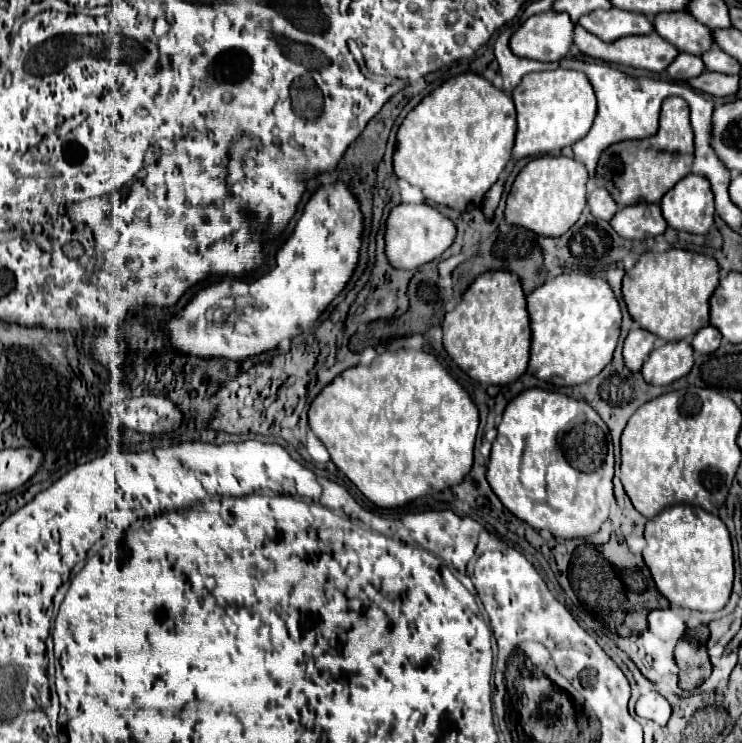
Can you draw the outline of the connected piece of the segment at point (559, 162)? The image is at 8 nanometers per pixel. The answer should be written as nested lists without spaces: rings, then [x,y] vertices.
[[[564,156],[534,158],[520,170],[512,184],[504,210],[506,222],[514,226],[524,226],[542,236],[562,236],[578,222],[586,206],[586,182],[588,172],[578,160]]]

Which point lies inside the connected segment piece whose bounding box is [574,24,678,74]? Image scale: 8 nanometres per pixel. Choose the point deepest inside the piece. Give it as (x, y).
(651, 52)

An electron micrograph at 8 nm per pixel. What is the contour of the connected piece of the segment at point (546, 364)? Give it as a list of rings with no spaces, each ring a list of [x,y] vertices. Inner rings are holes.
[[[584,270],[560,274],[526,296],[526,310],[530,314],[530,328],[532,328],[530,362],[526,370],[528,374],[554,386],[578,386],[594,378],[594,374],[600,374],[600,370],[610,362],[614,348],[618,344],[622,314],[618,300],[614,298],[614,292],[606,280],[590,276]]]

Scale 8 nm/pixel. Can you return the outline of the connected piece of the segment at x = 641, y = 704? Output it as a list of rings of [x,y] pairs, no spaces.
[[[648,692],[644,696],[640,696],[640,700],[636,702],[636,714],[648,720],[658,722],[660,726],[664,726],[670,720],[672,714],[672,706],[668,704],[668,700],[658,694],[658,692]]]

